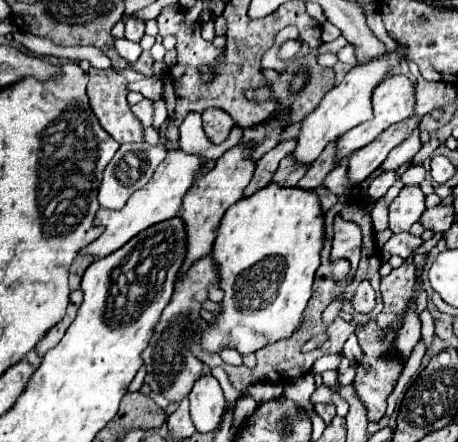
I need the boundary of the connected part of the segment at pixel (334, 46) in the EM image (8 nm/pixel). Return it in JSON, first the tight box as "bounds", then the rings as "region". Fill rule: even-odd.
{"bounds":[316,36,347,54],"region":[[[343,36],[338,37],[336,40],[326,43],[322,42],[321,45],[316,49],[319,54],[330,52],[337,54],[338,51],[347,44],[346,39]]]}

